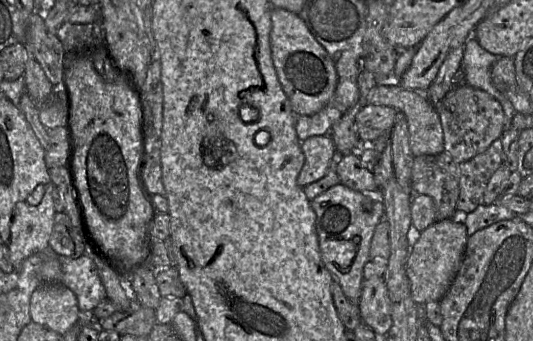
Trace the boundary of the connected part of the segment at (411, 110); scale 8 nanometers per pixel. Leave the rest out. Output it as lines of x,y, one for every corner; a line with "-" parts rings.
376,85
366,97
367,104
389,106
404,113
408,123
410,149
414,157
436,155
444,151
444,136
440,117
435,106
424,96
425,91
413,91
400,85

